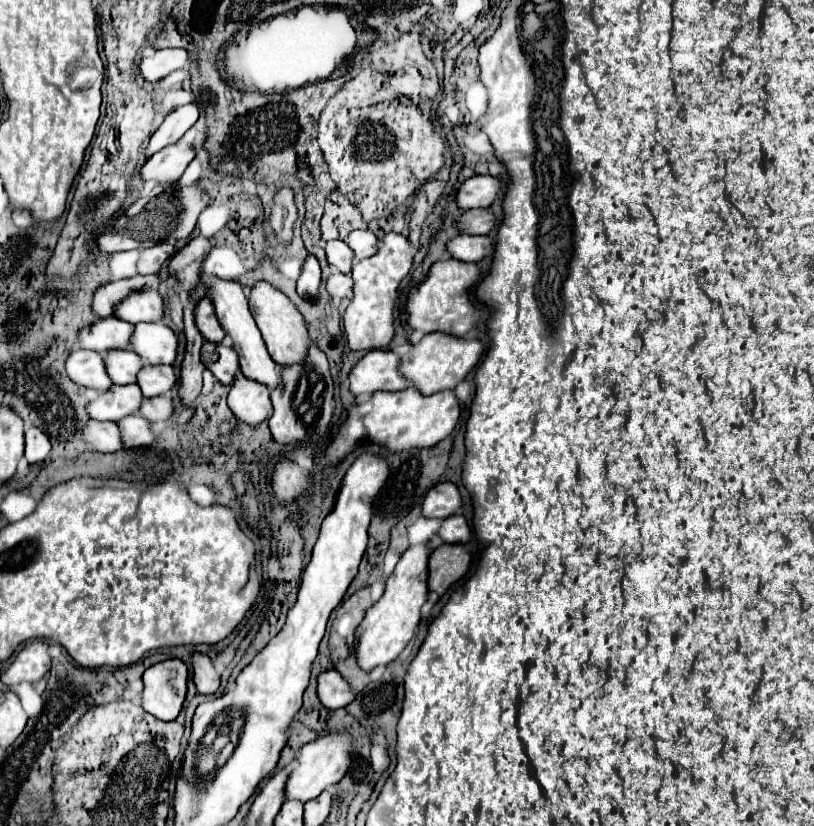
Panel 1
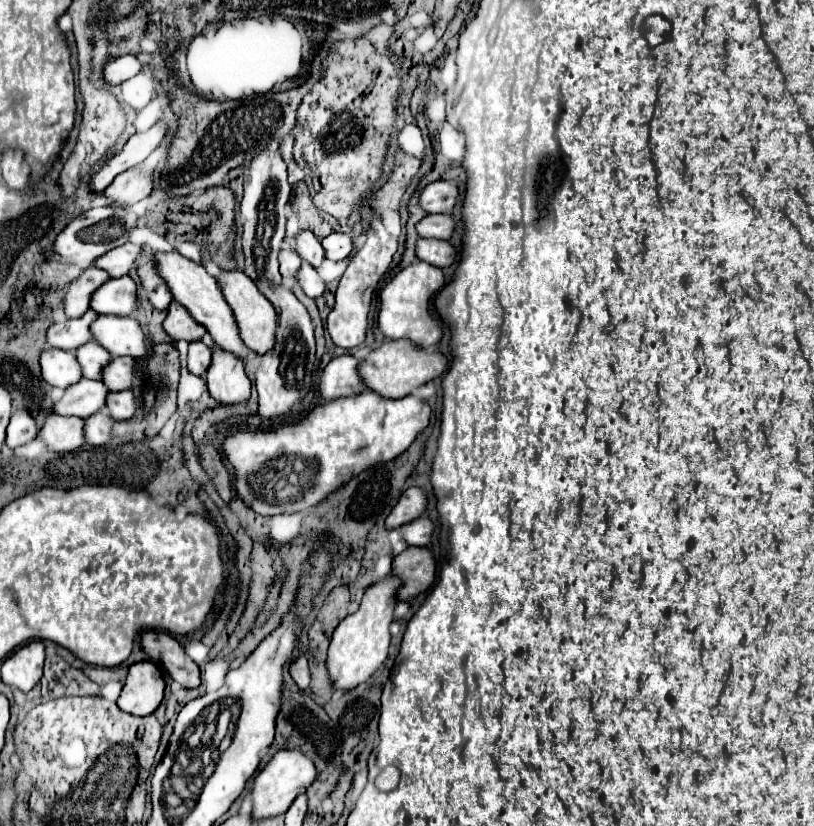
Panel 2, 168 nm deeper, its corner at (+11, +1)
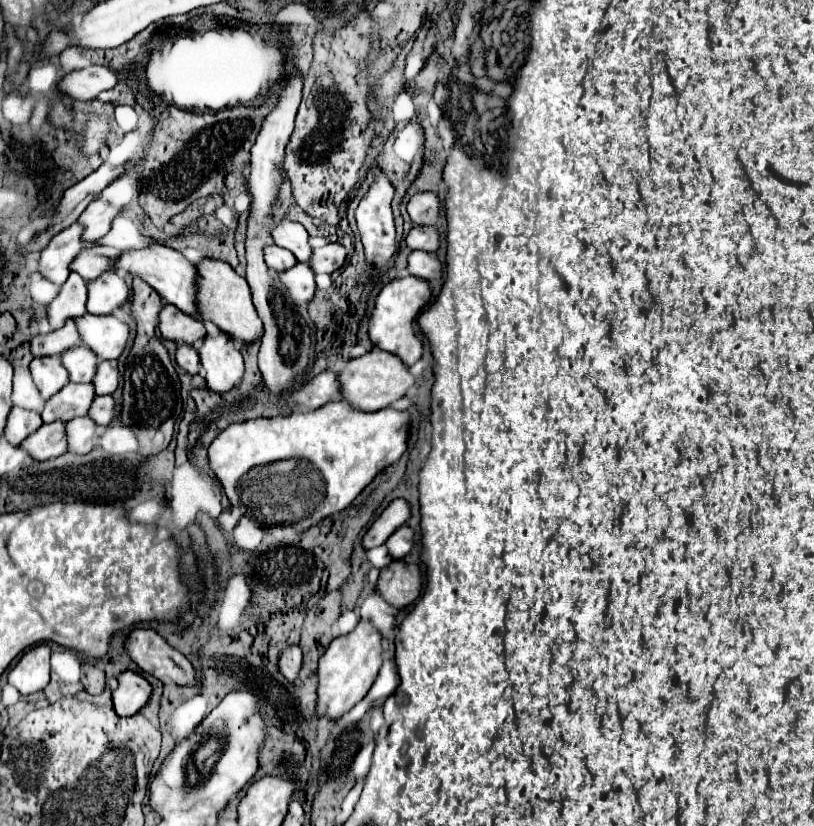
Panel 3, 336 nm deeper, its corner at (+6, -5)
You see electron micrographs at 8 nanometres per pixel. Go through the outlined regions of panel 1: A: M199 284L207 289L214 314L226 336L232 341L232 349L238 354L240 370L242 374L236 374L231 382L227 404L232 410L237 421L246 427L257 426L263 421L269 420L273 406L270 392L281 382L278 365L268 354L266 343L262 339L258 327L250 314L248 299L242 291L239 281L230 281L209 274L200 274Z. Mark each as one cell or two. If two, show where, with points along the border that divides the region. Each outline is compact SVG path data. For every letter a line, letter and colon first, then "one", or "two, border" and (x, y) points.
A: two, border (242, 374), (264, 383), (270, 390)

